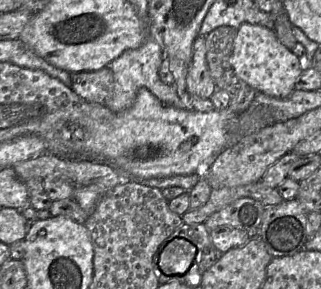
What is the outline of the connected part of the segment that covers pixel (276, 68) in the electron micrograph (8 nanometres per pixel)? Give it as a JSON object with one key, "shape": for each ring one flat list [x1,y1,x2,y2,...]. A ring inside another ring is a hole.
{"shape":[[243,23,237,31,231,65,245,86,280,99,287,98,295,90,295,84,303,73,299,57,278,40,273,29,251,23]]}

